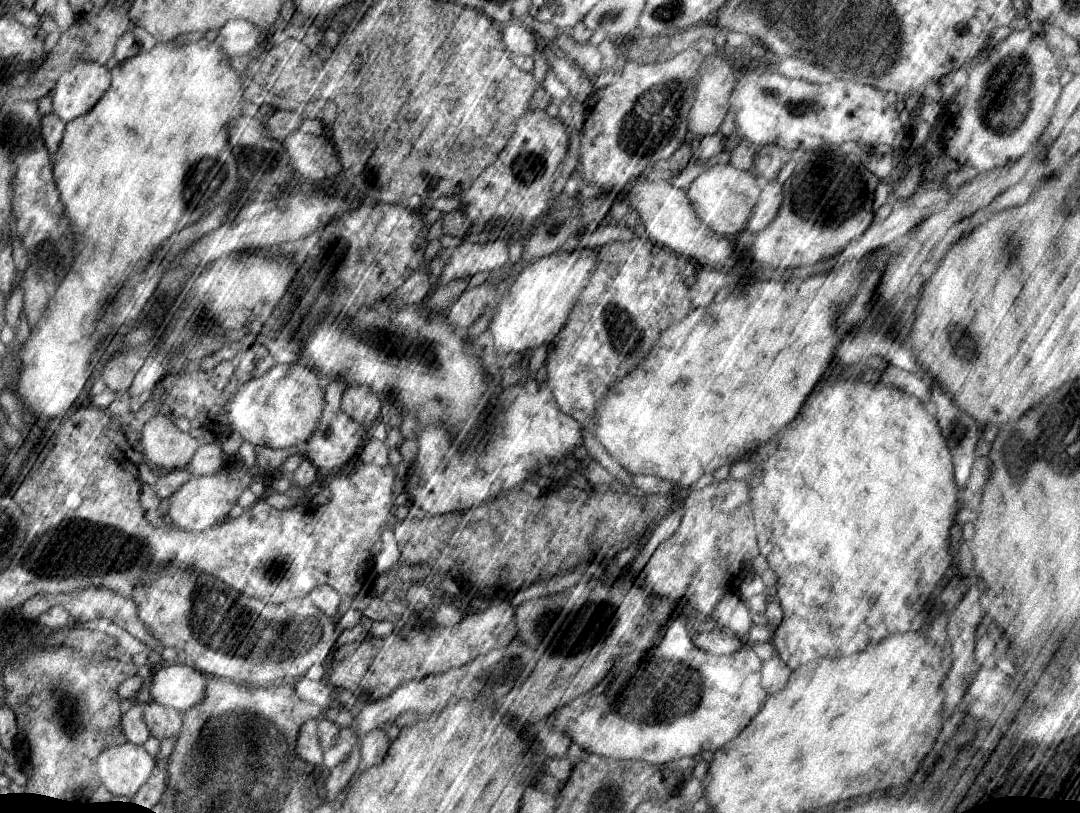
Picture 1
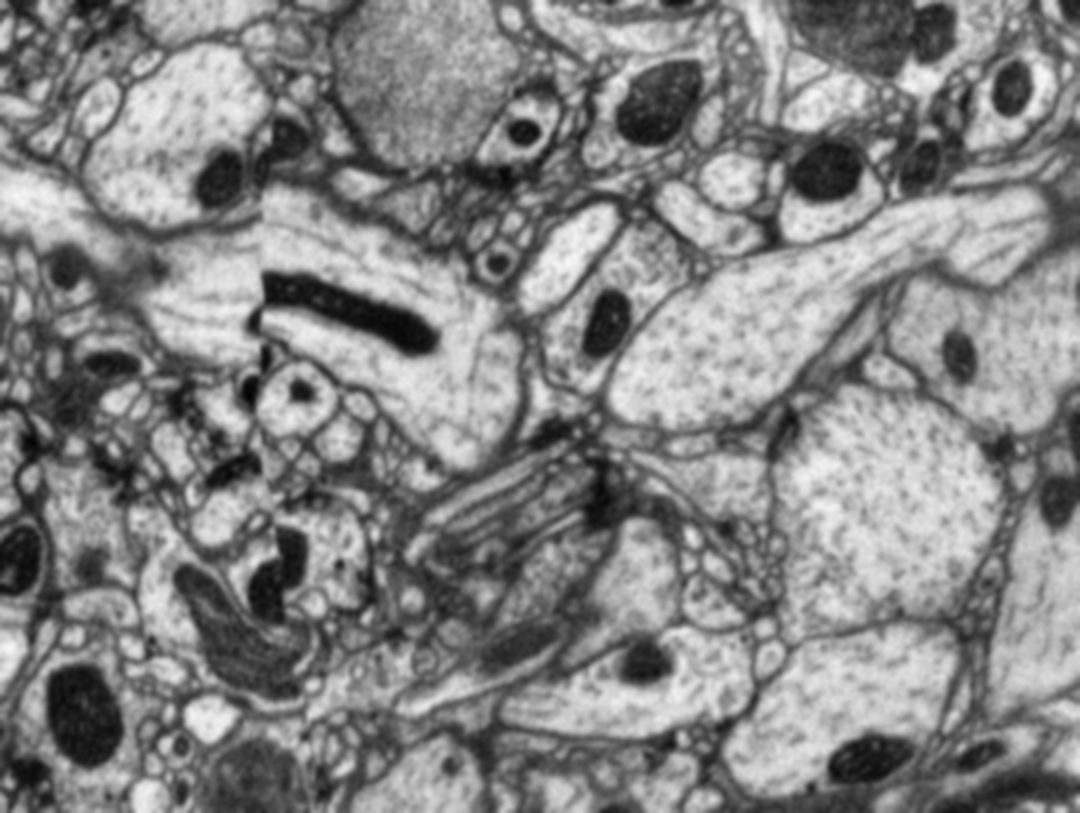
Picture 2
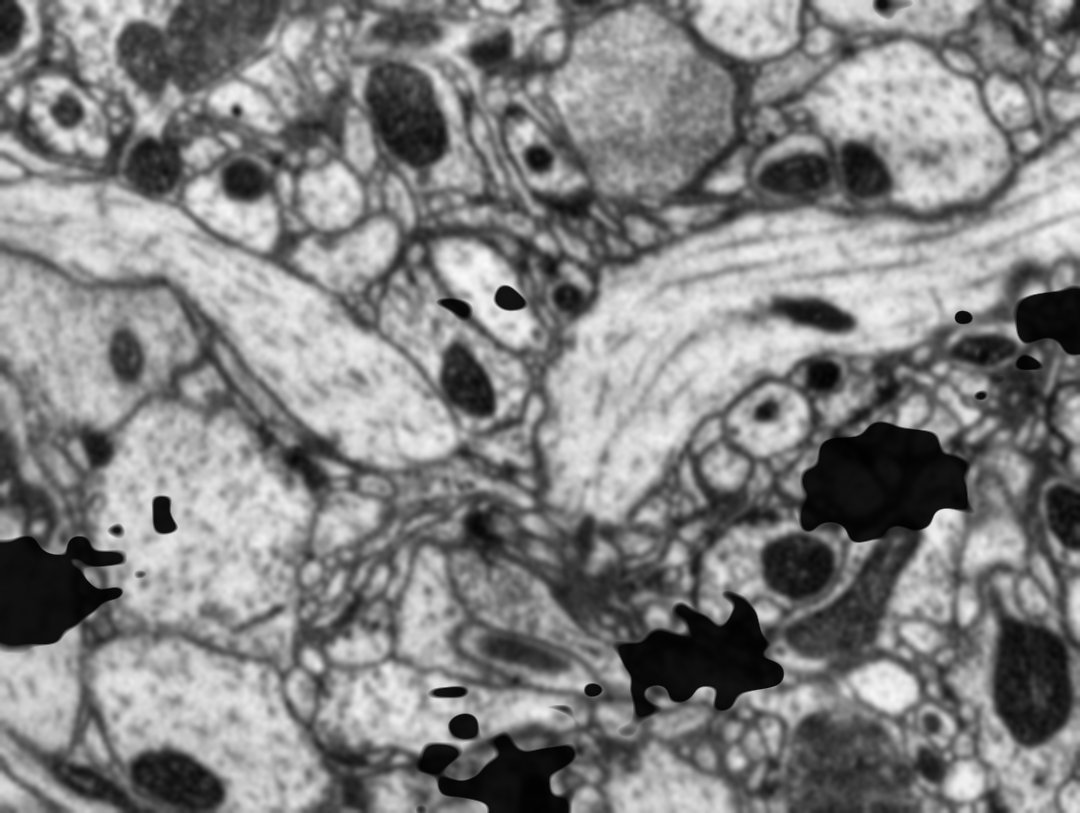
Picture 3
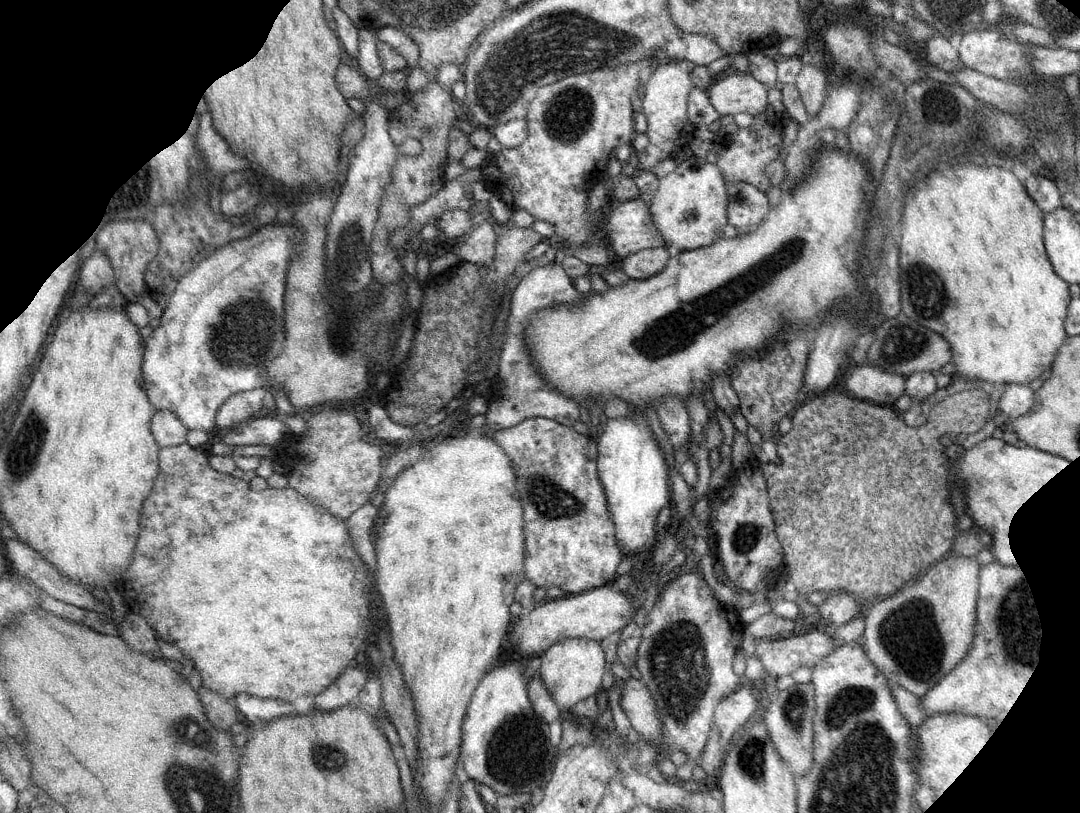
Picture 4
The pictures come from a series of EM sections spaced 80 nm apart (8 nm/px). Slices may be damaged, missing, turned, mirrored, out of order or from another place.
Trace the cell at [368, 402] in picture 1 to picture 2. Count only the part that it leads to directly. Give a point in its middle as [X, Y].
[359, 404]

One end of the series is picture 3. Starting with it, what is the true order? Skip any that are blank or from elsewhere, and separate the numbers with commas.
3, 2, 4, 1

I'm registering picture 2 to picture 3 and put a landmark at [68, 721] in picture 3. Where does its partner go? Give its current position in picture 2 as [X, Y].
[988, 704]

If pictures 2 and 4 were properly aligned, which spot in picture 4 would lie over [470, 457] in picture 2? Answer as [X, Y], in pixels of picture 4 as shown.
[524, 329]

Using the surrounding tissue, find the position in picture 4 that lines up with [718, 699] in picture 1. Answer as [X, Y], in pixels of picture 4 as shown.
[191, 373]

